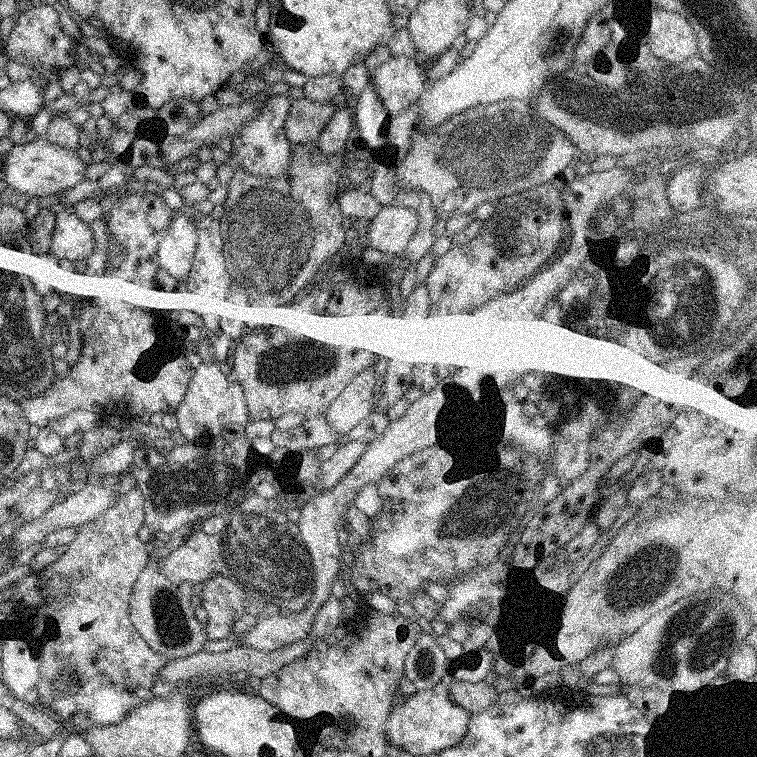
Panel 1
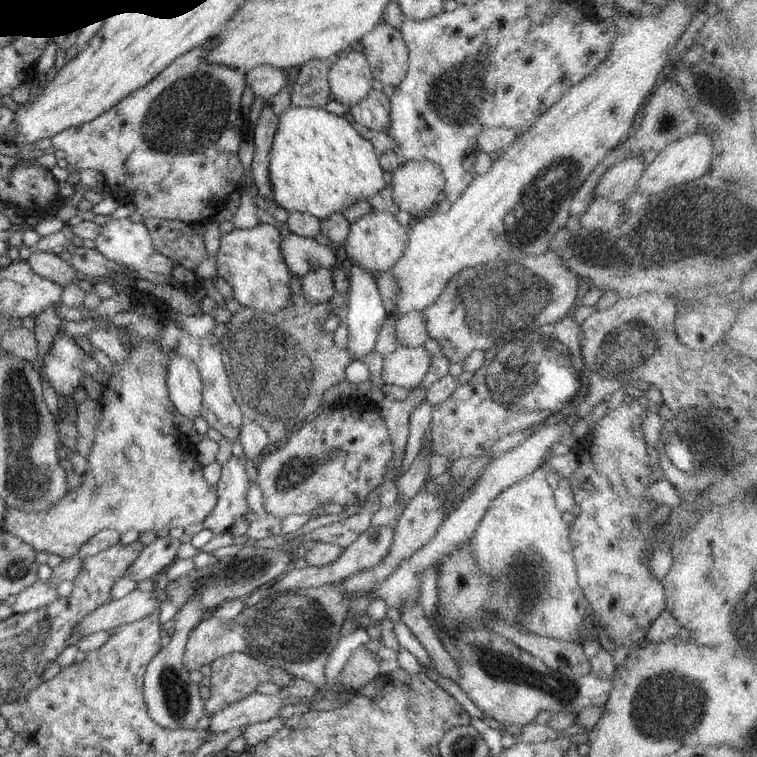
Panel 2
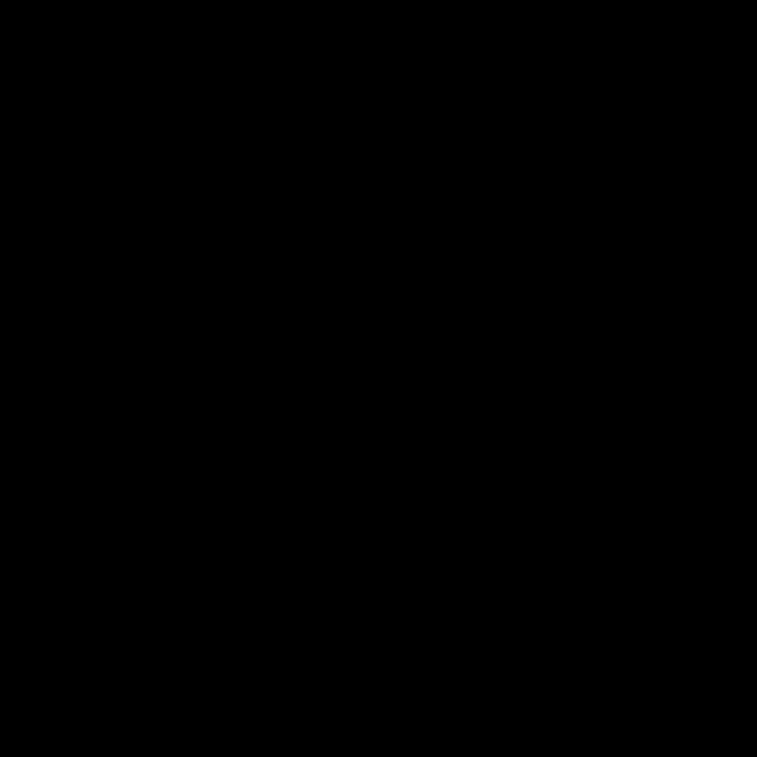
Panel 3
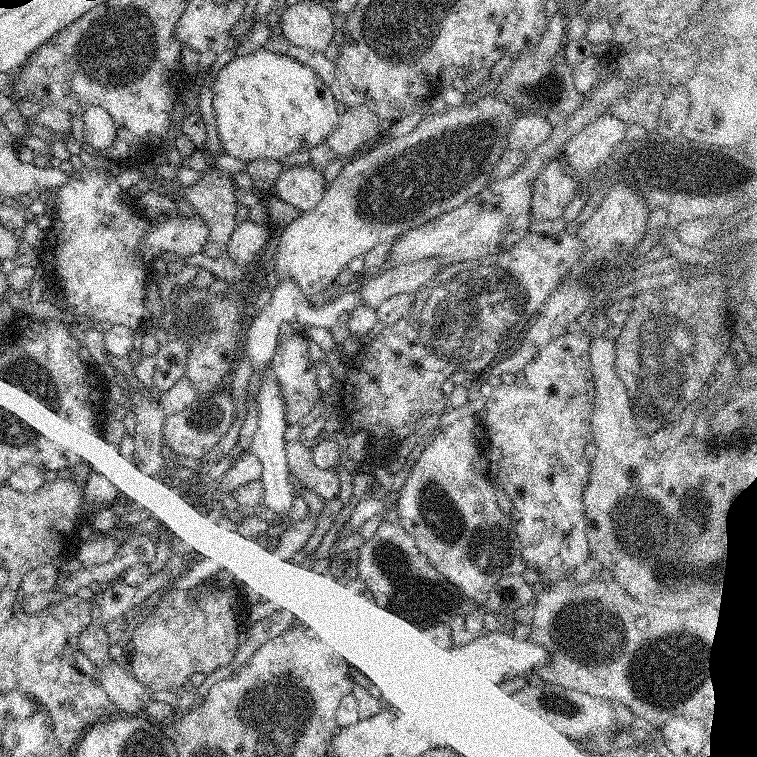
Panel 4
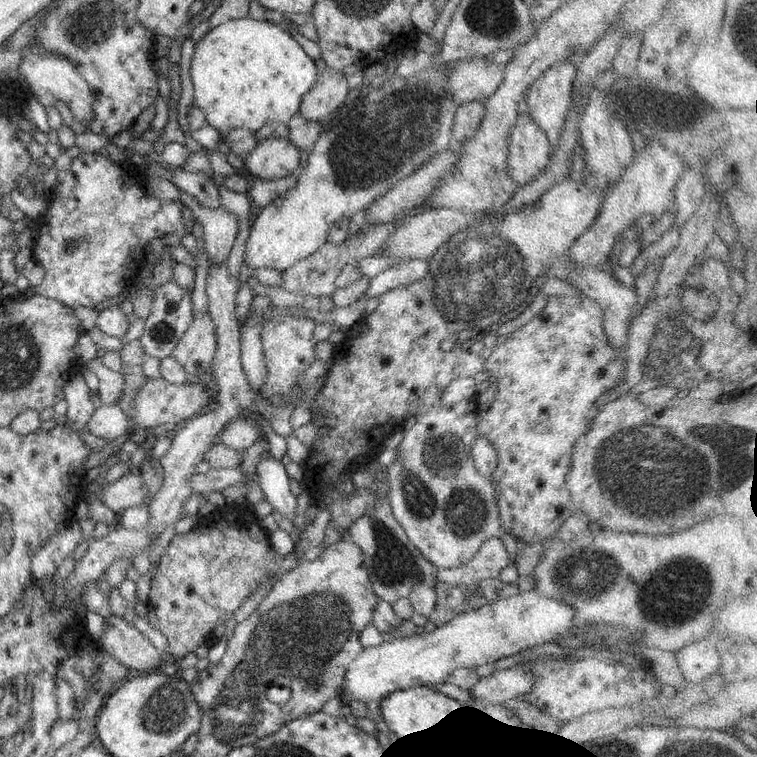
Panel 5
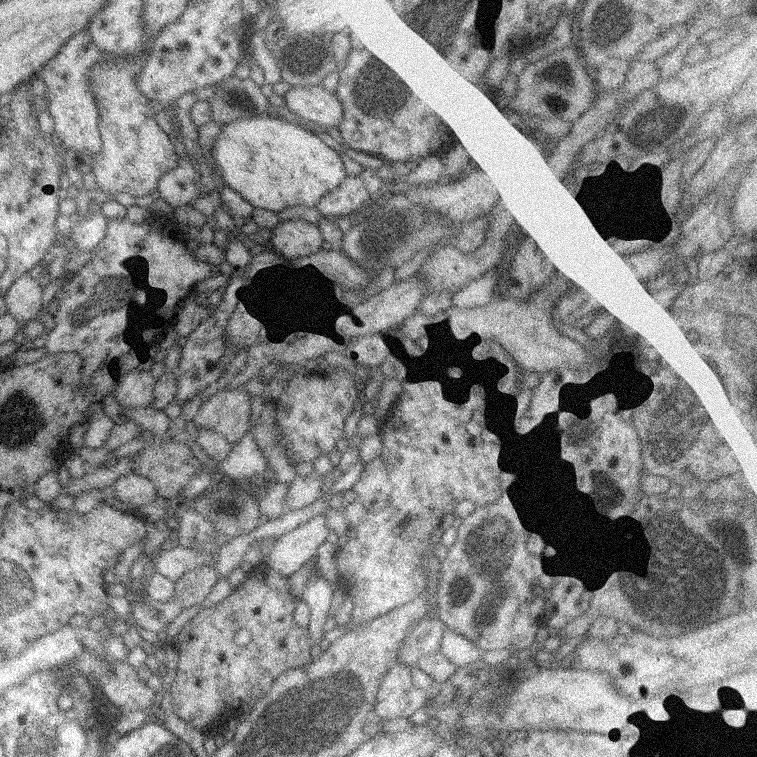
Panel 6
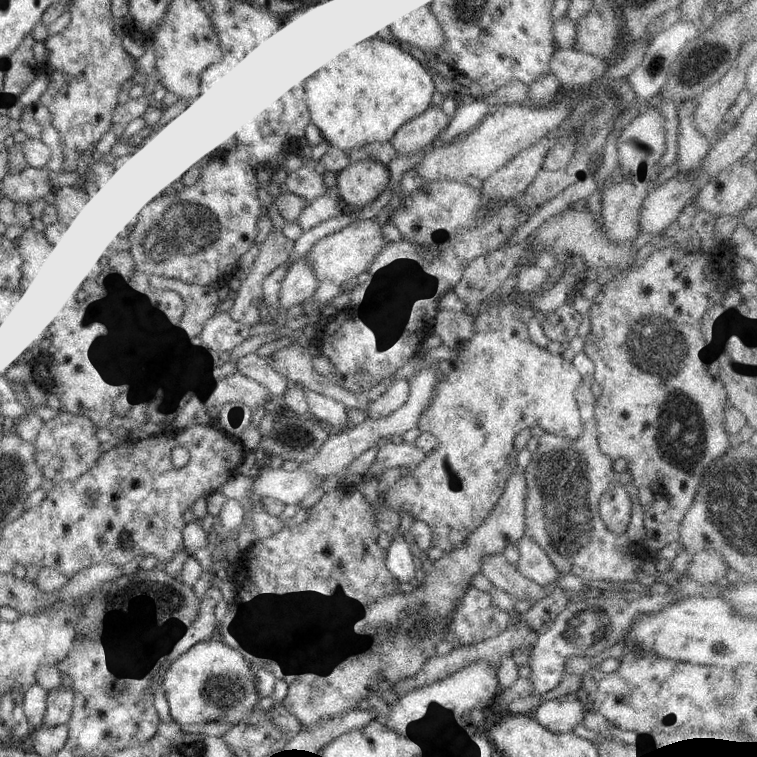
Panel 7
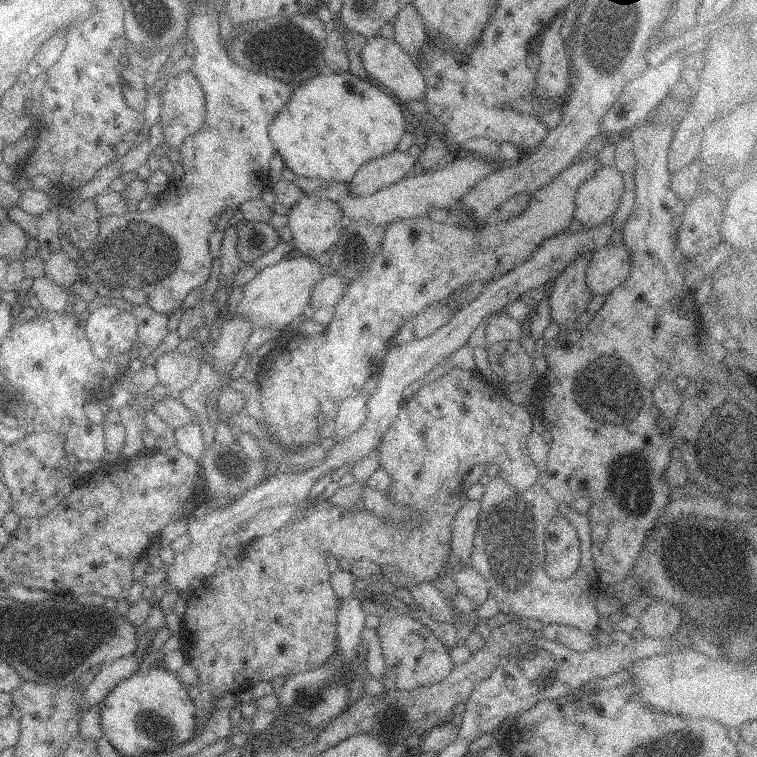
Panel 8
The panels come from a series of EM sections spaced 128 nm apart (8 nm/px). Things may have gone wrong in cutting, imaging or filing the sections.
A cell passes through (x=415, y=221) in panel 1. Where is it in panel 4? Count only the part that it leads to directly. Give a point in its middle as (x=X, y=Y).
(x=407, y=278)

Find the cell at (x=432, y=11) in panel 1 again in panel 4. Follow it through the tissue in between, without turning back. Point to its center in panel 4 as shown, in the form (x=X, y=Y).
(x=361, y=123)

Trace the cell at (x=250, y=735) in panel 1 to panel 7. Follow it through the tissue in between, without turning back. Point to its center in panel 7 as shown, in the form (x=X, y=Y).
(x=212, y=682)

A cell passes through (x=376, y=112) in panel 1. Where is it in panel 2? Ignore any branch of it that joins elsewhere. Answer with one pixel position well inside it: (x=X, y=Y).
(x=365, y=313)

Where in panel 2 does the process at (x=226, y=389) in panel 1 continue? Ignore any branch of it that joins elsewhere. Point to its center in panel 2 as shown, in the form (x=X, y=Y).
(x=233, y=486)

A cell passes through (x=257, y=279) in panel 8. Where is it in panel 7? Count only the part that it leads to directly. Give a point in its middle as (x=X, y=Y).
(x=345, y=254)

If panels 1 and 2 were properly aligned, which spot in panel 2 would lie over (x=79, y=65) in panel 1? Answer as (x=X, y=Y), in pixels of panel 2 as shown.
(x=61, y=198)

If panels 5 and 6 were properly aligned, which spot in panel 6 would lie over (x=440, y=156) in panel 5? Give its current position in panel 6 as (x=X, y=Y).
(x=453, y=259)

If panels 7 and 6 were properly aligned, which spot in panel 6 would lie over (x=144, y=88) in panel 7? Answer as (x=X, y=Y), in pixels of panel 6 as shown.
(x=89, y=184)

